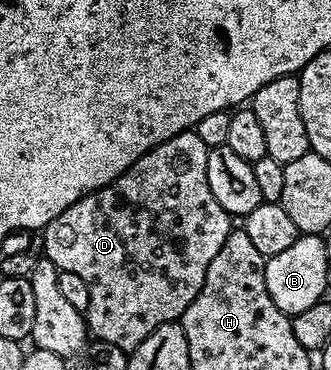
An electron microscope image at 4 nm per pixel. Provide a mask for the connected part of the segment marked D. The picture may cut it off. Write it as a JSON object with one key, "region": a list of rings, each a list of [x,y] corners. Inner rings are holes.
{"region":[[[194,129],[181,132],[161,144],[157,144],[141,160],[137,160],[117,180],[113,180],[104,190],[94,190],[92,194],[86,194],[77,204],[65,208],[61,216],[54,218],[49,225],[43,227],[41,233],[43,236],[43,252],[51,263],[60,271],[73,272],[74,275],[81,276],[85,280],[85,285],[89,290],[89,304],[85,313],[87,319],[87,329],[98,341],[108,342],[117,348],[125,351],[133,351],[143,343],[146,338],[161,324],[166,322],[179,322],[183,317],[185,308],[193,304],[193,300],[201,292],[205,284],[205,272],[209,272],[209,264],[213,264],[213,256],[221,252],[221,244],[231,234],[233,229],[233,218],[217,204],[217,199],[209,188],[209,168],[207,167],[207,151],[209,147],[201,140],[201,136],[195,134]]]}

